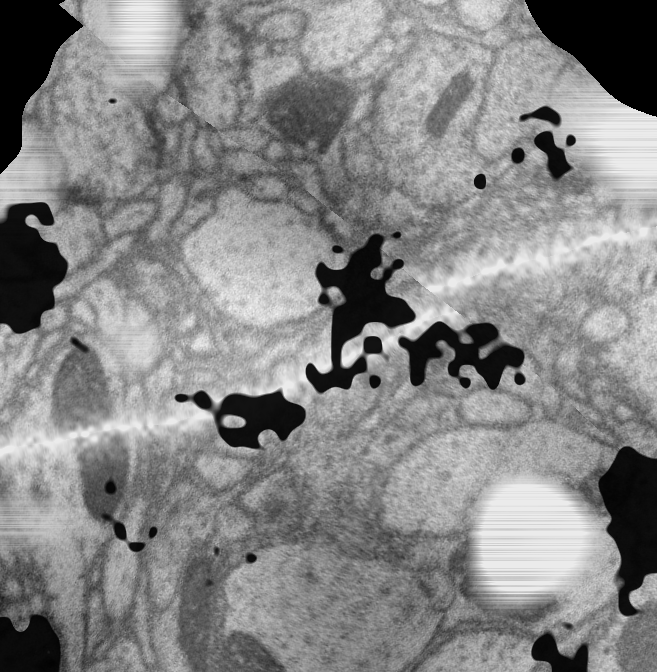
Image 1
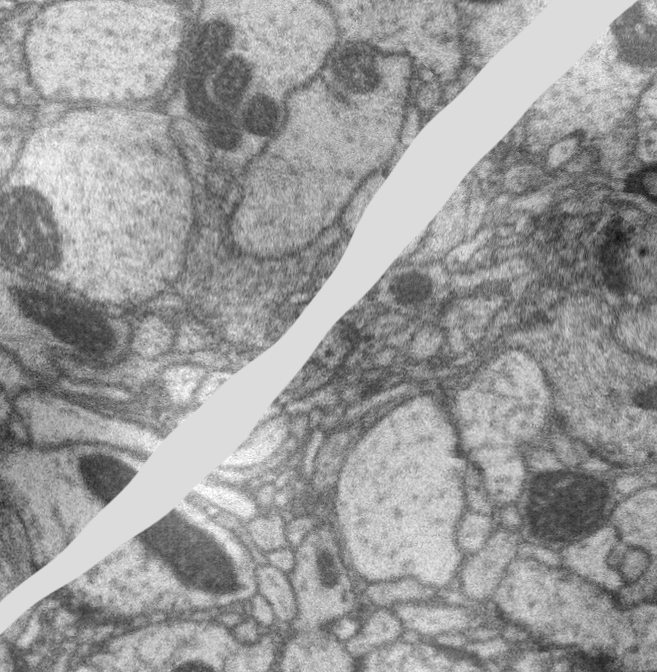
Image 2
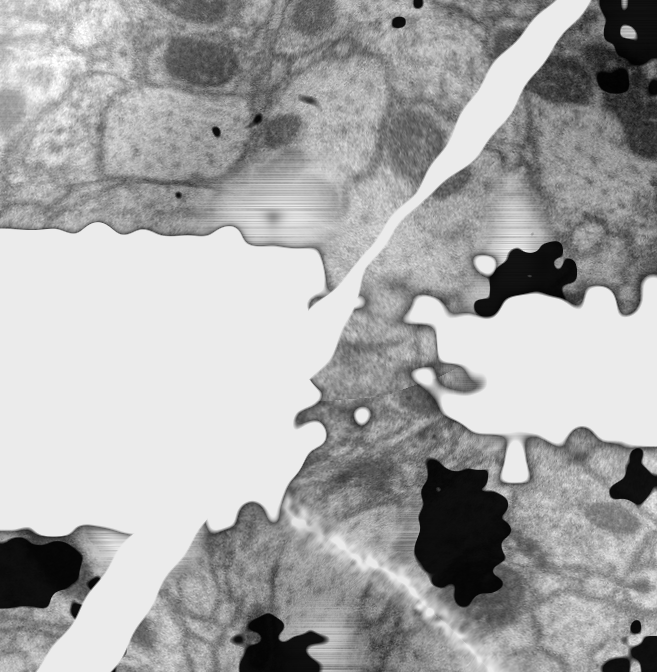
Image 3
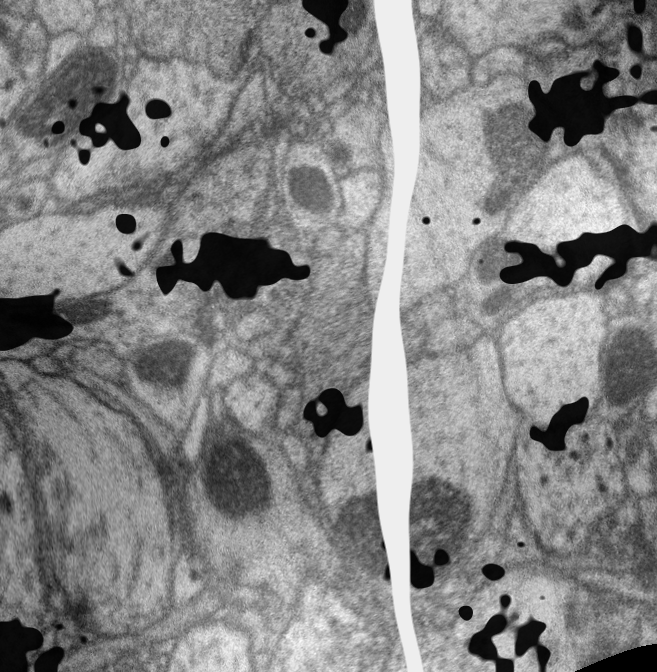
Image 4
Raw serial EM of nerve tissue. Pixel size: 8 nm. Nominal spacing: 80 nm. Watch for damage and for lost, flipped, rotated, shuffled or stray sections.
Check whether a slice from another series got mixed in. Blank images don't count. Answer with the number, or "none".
none

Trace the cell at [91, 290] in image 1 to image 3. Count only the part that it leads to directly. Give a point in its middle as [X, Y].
[200, 653]

